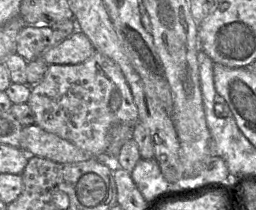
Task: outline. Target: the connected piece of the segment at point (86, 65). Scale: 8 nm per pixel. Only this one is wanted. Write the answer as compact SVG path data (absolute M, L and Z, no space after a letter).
M95 52L80 64L49 65L43 79L31 86L30 97L26 103L34 113L37 126L104 160L108 149L108 132L112 125L123 123L134 126L139 121L137 106L120 67L100 52Z

